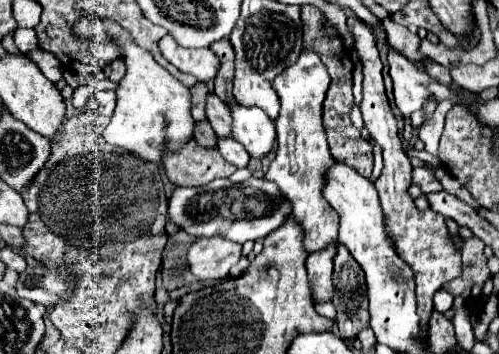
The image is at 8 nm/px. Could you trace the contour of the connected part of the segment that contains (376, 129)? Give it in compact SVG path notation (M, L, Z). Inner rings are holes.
M356 18L348 20L348 30L354 36L354 50L362 62L362 102L360 110L364 116L364 126L368 128L370 136L382 146L384 154L384 170L380 178L376 180L376 190L380 194L380 204L388 222L388 232L394 236L394 246L396 252L400 254L402 260L406 260L412 270L414 270L414 280L416 280L416 298L418 298L418 316L422 324L422 336L428 332L428 318L432 310L432 296L444 282L450 282L462 274L462 258L460 258L460 248L452 244L452 236L448 236L448 228L444 224L444 216L436 212L420 212L414 206L414 200L408 196L408 186L410 186L410 172L412 164L410 158L406 156L402 142L398 138L398 128L396 128L396 118L392 114L392 108L388 104L386 92L384 92L384 82L382 82L382 62L378 58L378 48L376 48L376 38L372 30L358 22Z

